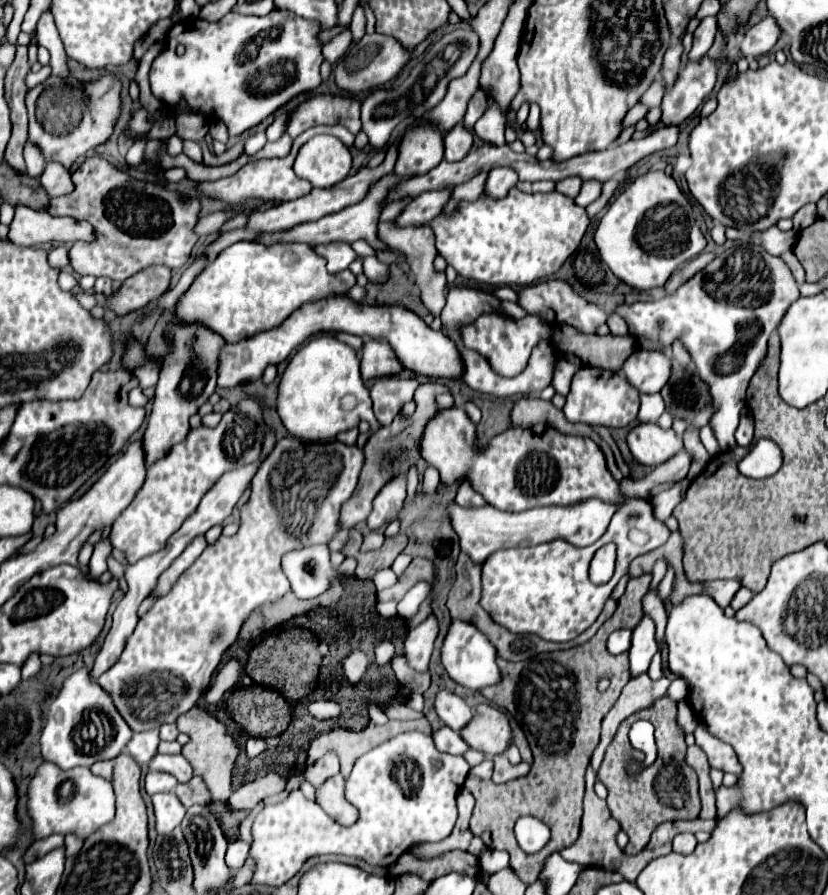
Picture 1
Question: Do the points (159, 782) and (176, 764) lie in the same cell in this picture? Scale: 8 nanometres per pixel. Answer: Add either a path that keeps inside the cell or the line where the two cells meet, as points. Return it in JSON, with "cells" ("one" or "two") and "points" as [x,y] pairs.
{"cells":"two","points":[[149,770],[171,773],[174,777],[176,777],[179,784]]}

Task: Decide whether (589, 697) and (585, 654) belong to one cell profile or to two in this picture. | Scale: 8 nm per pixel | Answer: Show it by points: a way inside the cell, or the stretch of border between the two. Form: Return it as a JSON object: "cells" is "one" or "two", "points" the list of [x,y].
{"cells":"one","points":[[582,677]]}

